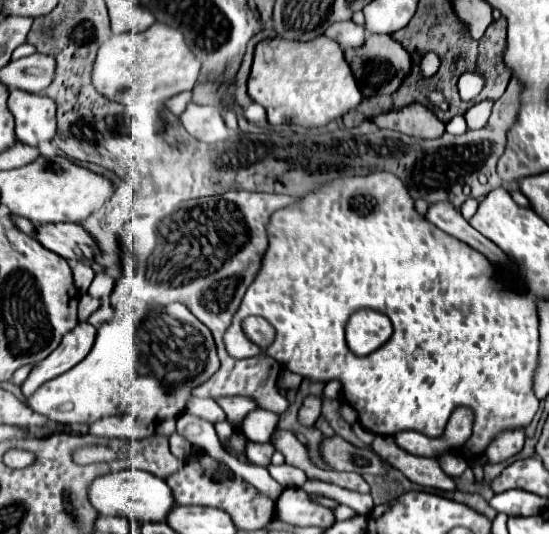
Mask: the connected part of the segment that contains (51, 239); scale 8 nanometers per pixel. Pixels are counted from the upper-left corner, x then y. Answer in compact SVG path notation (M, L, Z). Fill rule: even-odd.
M39 225L35 227L35 239L63 259L93 259L97 255L93 237L81 225Z

